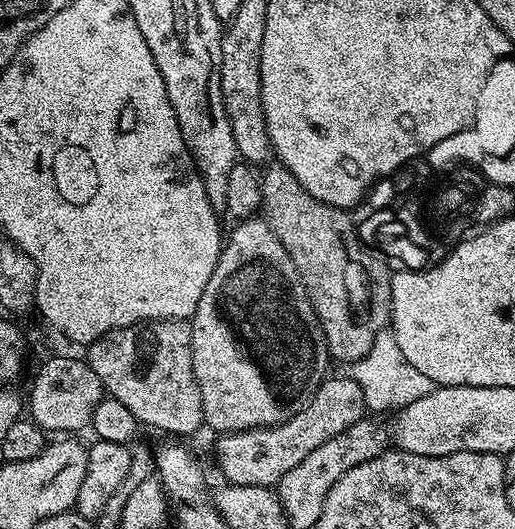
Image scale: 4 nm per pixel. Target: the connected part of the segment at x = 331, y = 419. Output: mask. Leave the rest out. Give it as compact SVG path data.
M350 377L344 379L322 378L317 391L287 421L274 427L256 427L246 431L230 431L222 434L217 443L217 467L226 484L255 485L276 488L277 484L303 457L307 457L323 441L331 441L343 429L358 423L366 414L363 389Z

